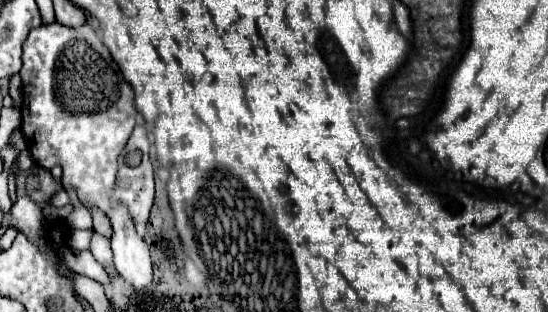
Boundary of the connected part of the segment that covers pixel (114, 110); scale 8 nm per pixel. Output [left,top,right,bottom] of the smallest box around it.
[19,22,153,292]

